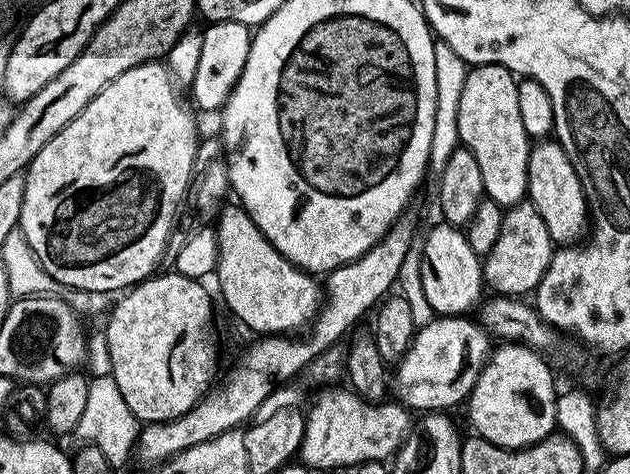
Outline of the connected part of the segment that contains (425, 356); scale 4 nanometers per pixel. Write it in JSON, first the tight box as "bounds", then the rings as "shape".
{"bounds":[393,314,493,413],"shape":[[[442,314],[434,317],[431,322],[418,328],[411,347],[396,364],[393,373],[393,391],[398,395],[396,398],[410,410],[419,410],[419,413],[447,411],[449,407],[460,402],[462,404],[468,398],[478,381],[478,375],[482,373],[483,367],[489,360],[489,354],[493,349],[493,343],[490,341],[492,341],[490,334],[482,328],[480,322],[468,316]]]}

